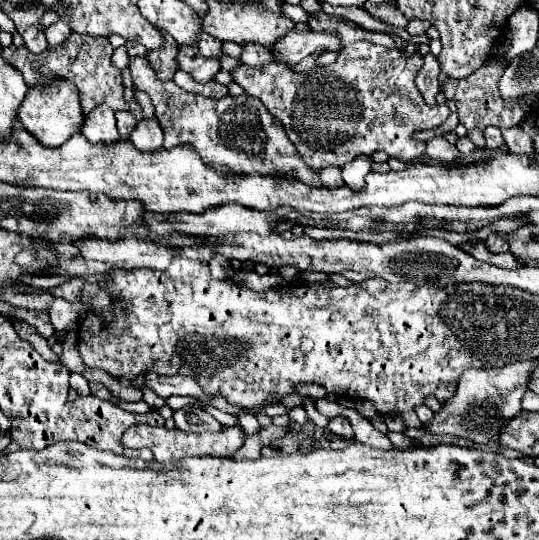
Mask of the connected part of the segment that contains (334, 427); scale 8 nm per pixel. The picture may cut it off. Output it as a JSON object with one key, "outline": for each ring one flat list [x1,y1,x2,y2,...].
{"outline":[[333,417,331,421,329,421,329,425,327,425,333,433,337,433,337,435,341,435,341,437,345,437,345,439,351,439,353,437,353,429,351,429,351,423,345,419,345,417]]}

